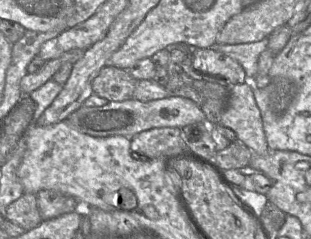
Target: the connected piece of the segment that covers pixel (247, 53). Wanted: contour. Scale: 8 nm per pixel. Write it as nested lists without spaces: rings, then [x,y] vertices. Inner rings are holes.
[[[268,38],[244,44],[214,44],[209,48],[222,52],[238,61],[245,70],[246,81],[250,81],[249,78],[254,78],[258,74],[259,56],[267,47]]]

